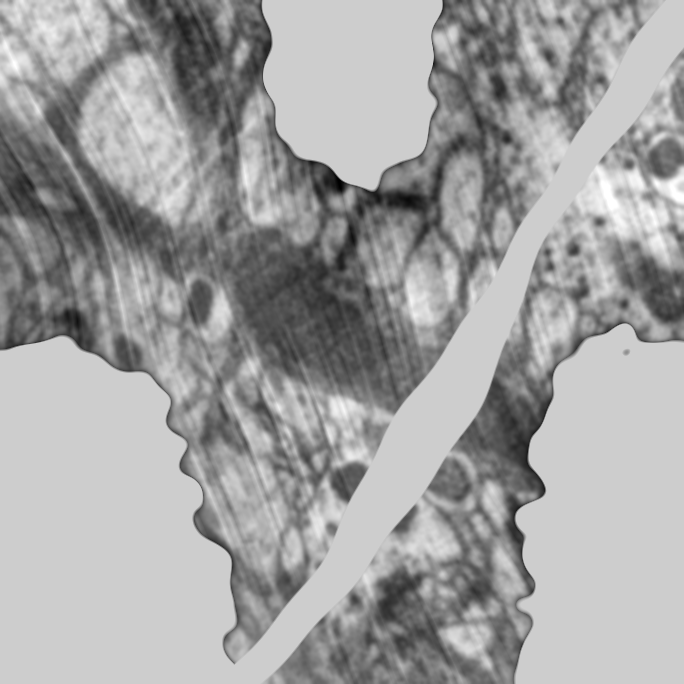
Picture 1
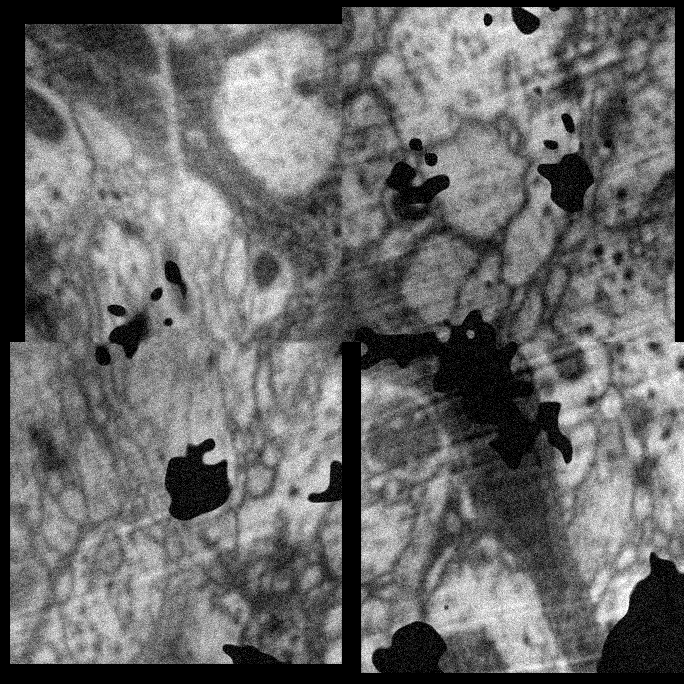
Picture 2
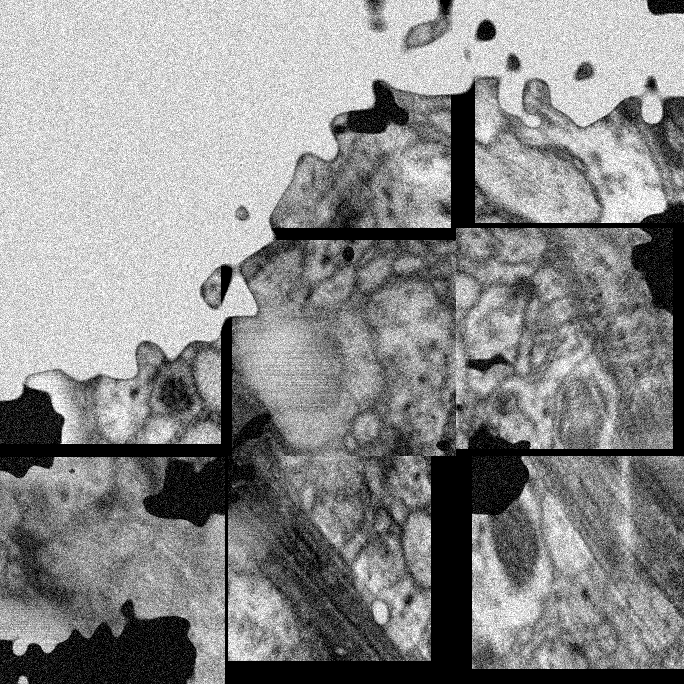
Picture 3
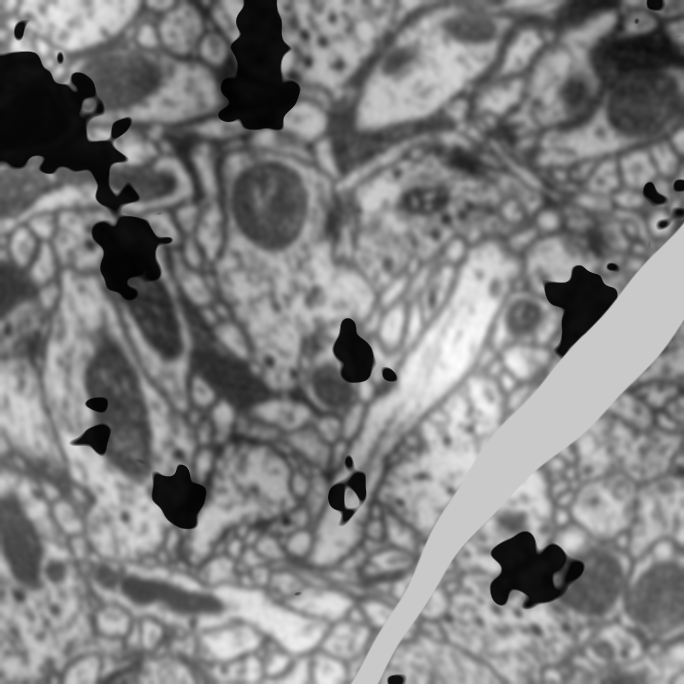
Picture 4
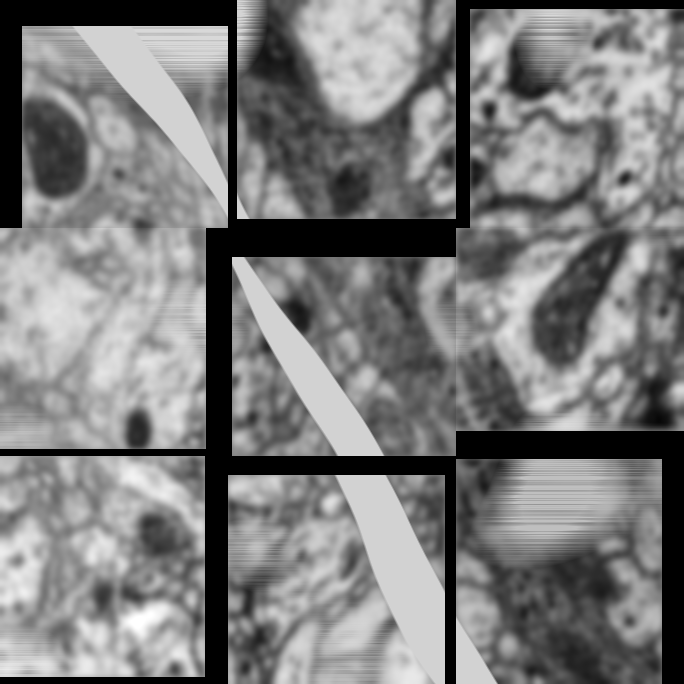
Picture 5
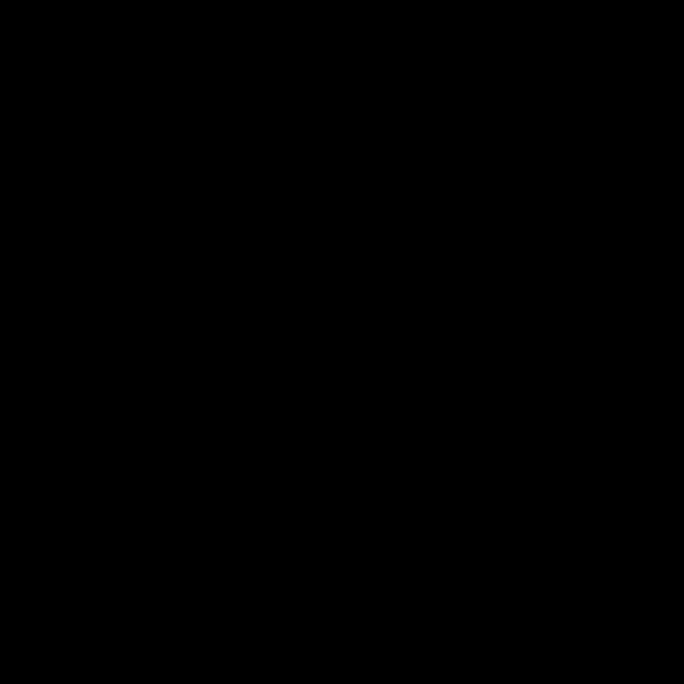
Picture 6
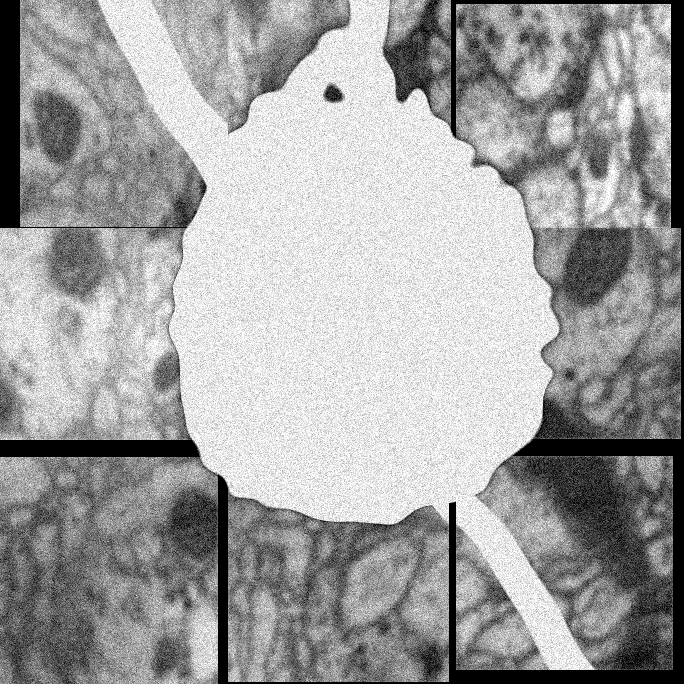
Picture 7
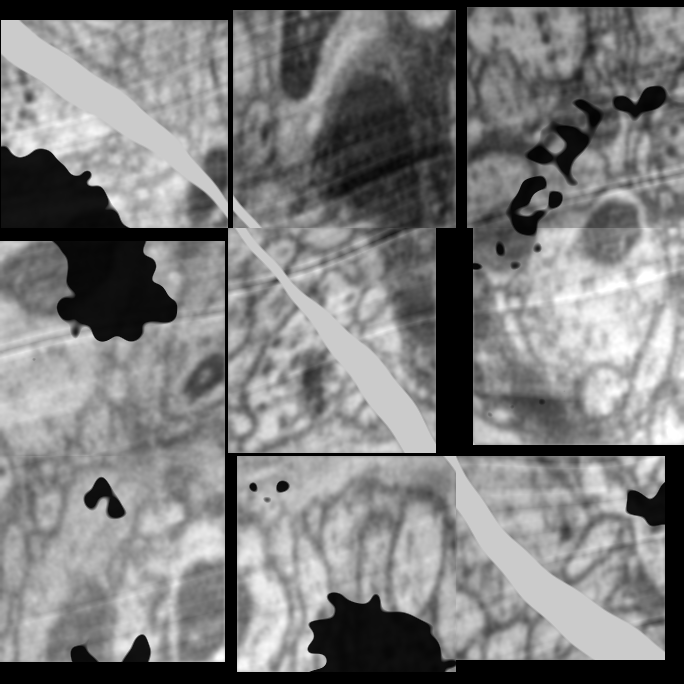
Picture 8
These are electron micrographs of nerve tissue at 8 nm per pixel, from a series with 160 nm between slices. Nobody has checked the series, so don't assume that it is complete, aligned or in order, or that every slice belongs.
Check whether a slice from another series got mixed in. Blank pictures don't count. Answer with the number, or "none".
4

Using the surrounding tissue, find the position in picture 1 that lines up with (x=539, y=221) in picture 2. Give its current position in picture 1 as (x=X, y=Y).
(x=466, y=138)

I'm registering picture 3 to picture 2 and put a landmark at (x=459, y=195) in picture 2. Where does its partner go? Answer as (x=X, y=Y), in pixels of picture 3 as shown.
(x=516, y=197)

